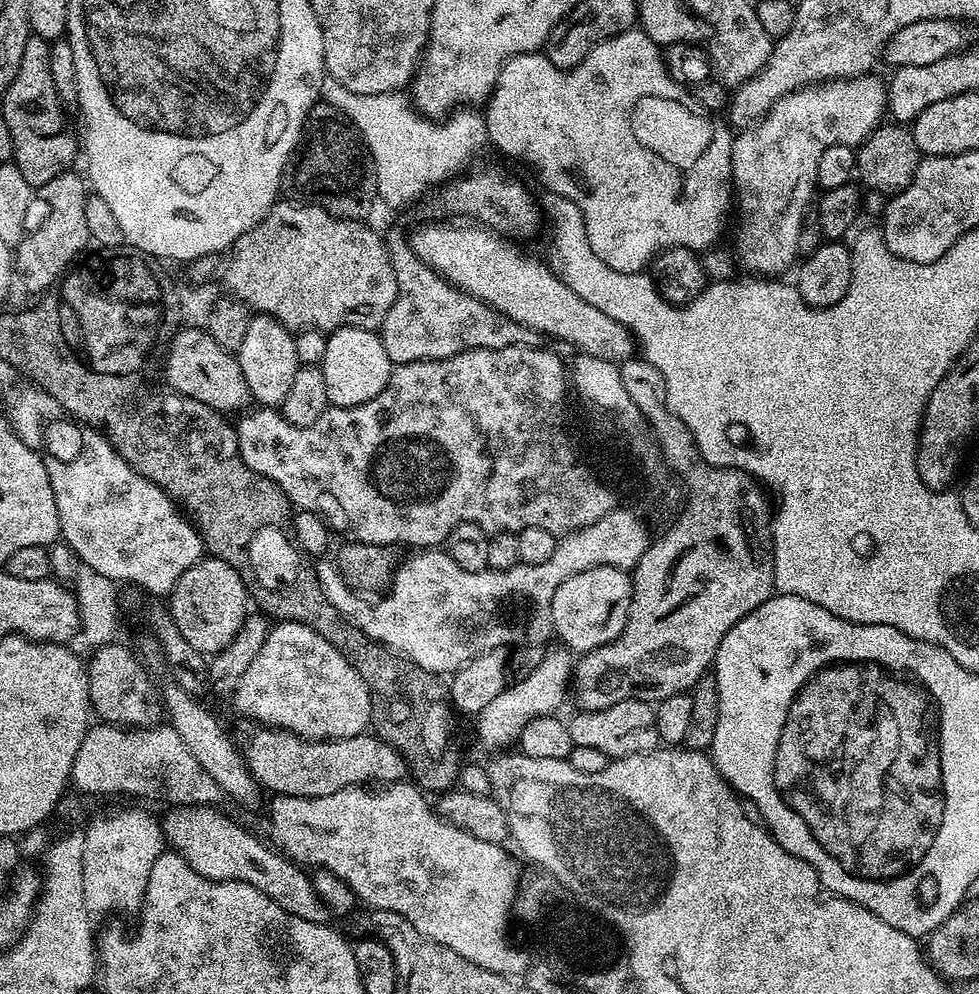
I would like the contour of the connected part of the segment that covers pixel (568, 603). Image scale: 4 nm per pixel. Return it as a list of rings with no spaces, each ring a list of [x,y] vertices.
[[[603,564],[574,574],[554,590],[552,630],[563,647],[576,654],[617,640],[628,621],[632,605],[632,578],[625,569]]]

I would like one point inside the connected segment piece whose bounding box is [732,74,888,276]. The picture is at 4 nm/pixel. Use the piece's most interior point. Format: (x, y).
(774, 168)

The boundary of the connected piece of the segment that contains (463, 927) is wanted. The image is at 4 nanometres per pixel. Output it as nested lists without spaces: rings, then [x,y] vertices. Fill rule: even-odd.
[[[397,782],[387,786],[380,786],[375,789],[377,792],[368,792],[367,787],[357,786],[338,790],[338,794],[329,796],[319,796],[318,798],[306,798],[305,796],[282,796],[273,795],[272,805],[268,808],[268,836],[271,847],[279,850],[289,860],[301,865],[320,864],[323,871],[332,872],[338,878],[342,878],[352,888],[352,893],[356,895],[357,901],[369,909],[394,910],[394,914],[402,914],[414,930],[421,932],[426,938],[430,938],[439,944],[445,944],[450,950],[457,952],[462,958],[474,962],[479,968],[485,968],[491,972],[497,972],[499,976],[509,978],[523,977],[524,971],[528,969],[530,957],[524,952],[519,952],[514,945],[508,941],[508,912],[513,911],[516,903],[518,880],[512,877],[512,860],[503,852],[504,848],[499,844],[484,842],[479,838],[474,838],[473,834],[468,834],[466,830],[459,829],[458,826],[448,823],[439,815],[437,809],[427,804],[425,793],[421,791],[415,783]]]

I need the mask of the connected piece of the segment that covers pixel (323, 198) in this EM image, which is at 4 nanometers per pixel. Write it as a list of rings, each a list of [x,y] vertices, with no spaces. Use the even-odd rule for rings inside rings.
[[[318,102],[308,111],[300,141],[284,167],[282,192],[289,201],[313,204],[338,220],[369,219],[372,207],[378,204],[376,168],[352,119],[342,110]]]

